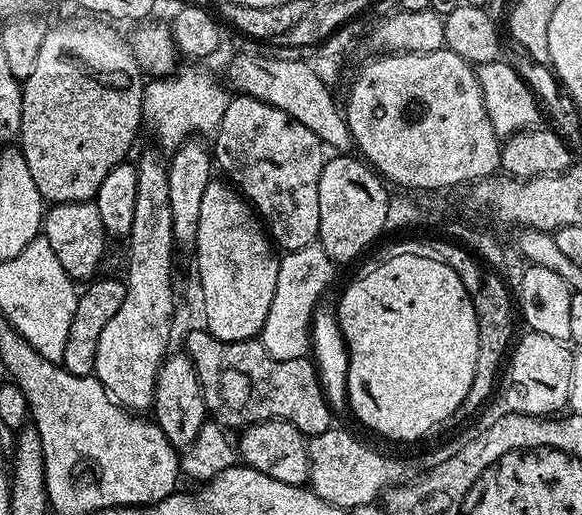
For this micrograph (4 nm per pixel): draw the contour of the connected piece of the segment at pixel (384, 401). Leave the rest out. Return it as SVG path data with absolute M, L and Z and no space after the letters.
M409 251L381 262L344 291L337 304L348 351L347 400L361 424L383 437L411 443L418 431L430 434L434 425L460 412L477 367L478 323L472 296L453 267Z

